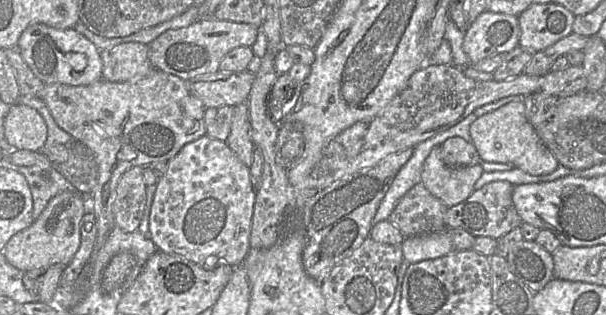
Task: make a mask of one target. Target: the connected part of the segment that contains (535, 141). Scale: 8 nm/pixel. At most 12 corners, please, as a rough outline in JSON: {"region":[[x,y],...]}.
{"region":[[522,101],[477,118],[469,133],[484,162],[531,175],[559,166]]}

